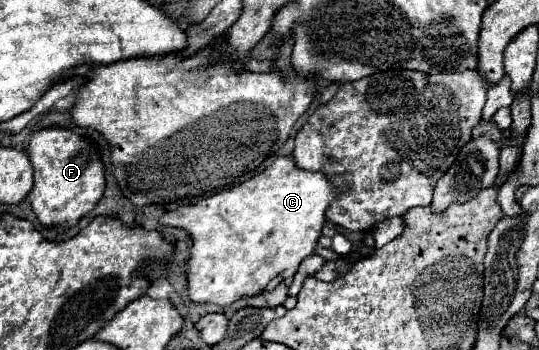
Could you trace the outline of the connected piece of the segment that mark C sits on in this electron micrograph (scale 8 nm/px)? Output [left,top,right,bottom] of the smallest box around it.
[160,157,338,305]

